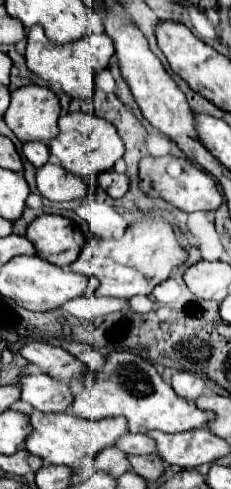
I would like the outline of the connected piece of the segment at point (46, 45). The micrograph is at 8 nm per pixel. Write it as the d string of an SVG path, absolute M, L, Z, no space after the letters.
M40 25L30 27L28 31L28 47L26 47L26 63L32 73L48 81L50 85L60 85L64 93L78 99L92 99L94 95L94 73L108 67L110 57L114 55L114 43L106 33L86 31L78 41L68 45L58 45L50 41Z

